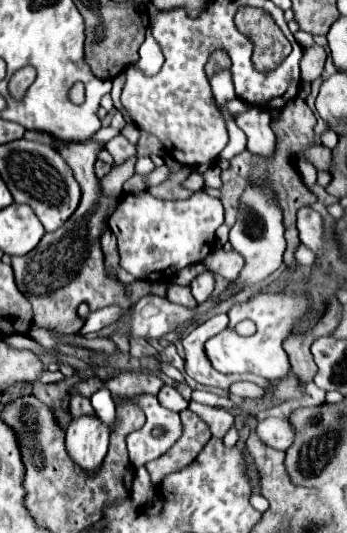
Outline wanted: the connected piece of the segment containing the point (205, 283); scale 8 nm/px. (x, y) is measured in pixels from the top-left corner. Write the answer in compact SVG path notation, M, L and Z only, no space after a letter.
M204 271L202 275L198 275L198 277L192 281L190 289L192 289L192 295L194 295L194 299L196 299L198 303L210 299L210 297L212 297L212 291L214 291L214 277L212 277L212 273L210 273L210 271Z

